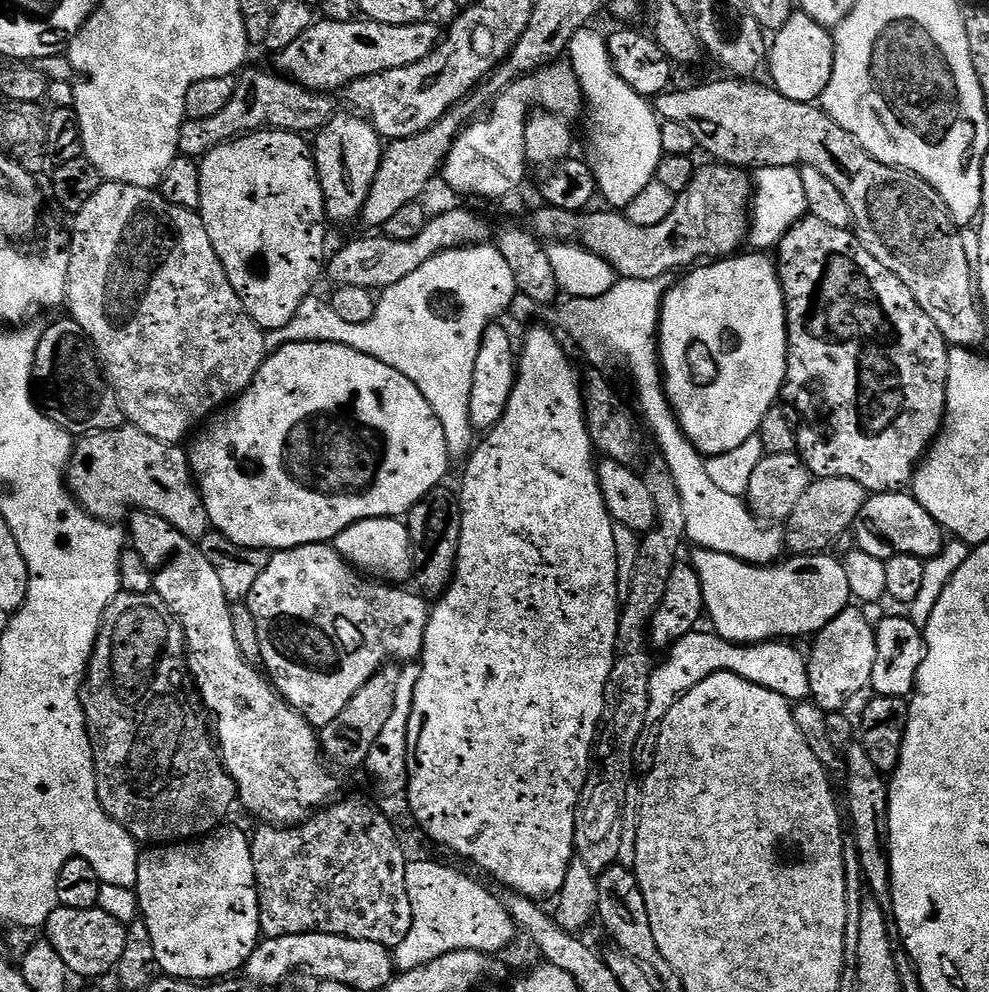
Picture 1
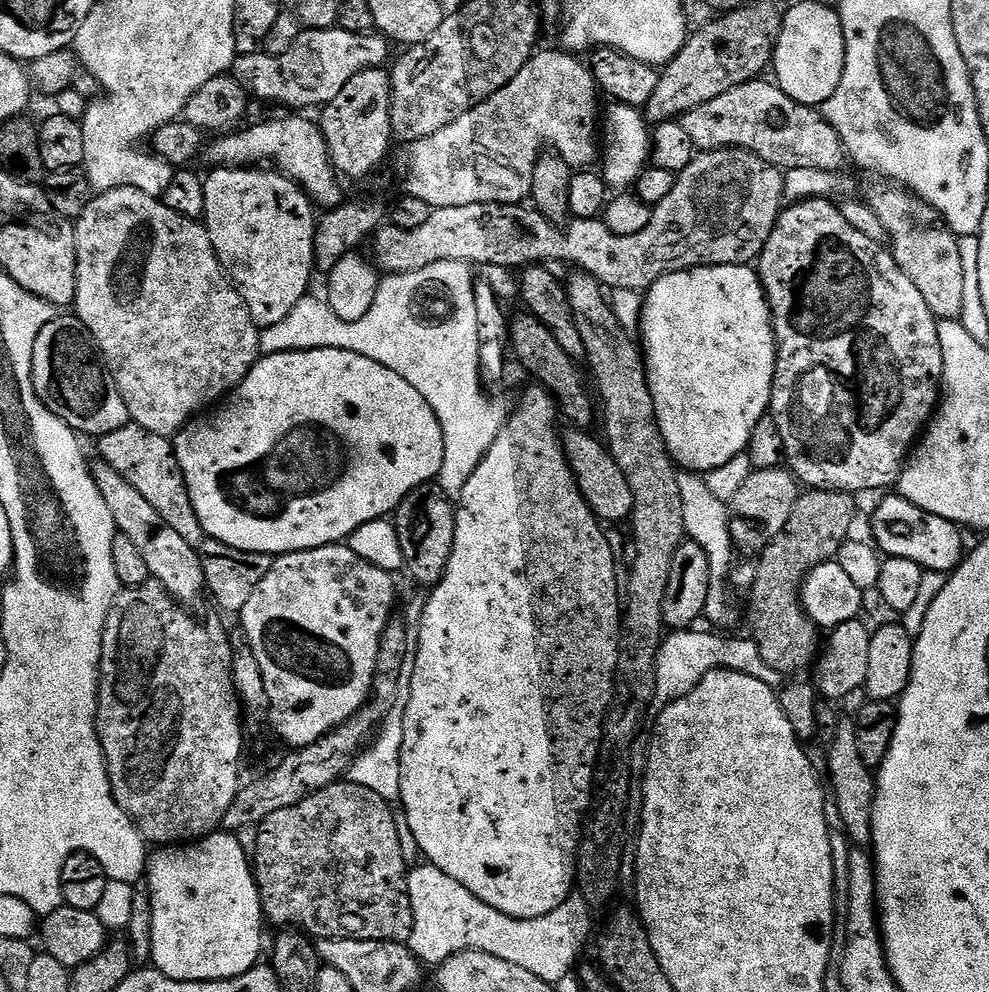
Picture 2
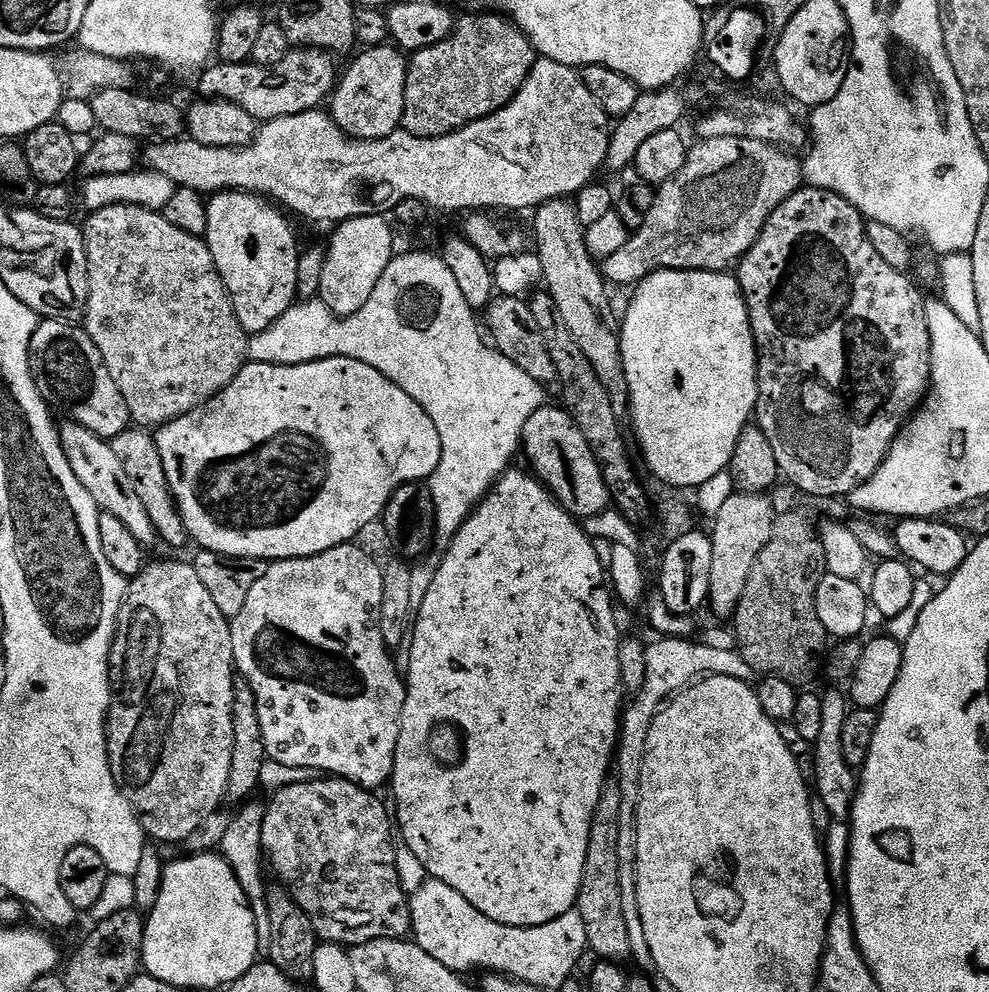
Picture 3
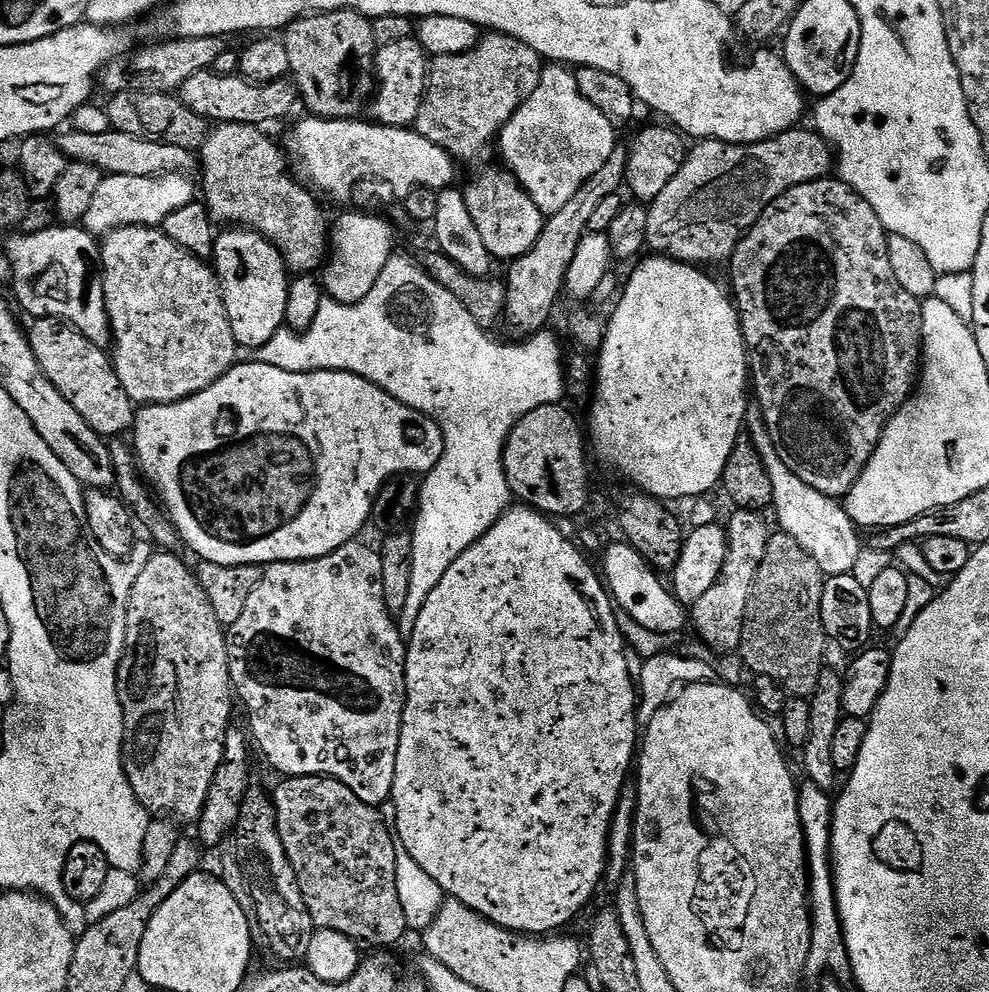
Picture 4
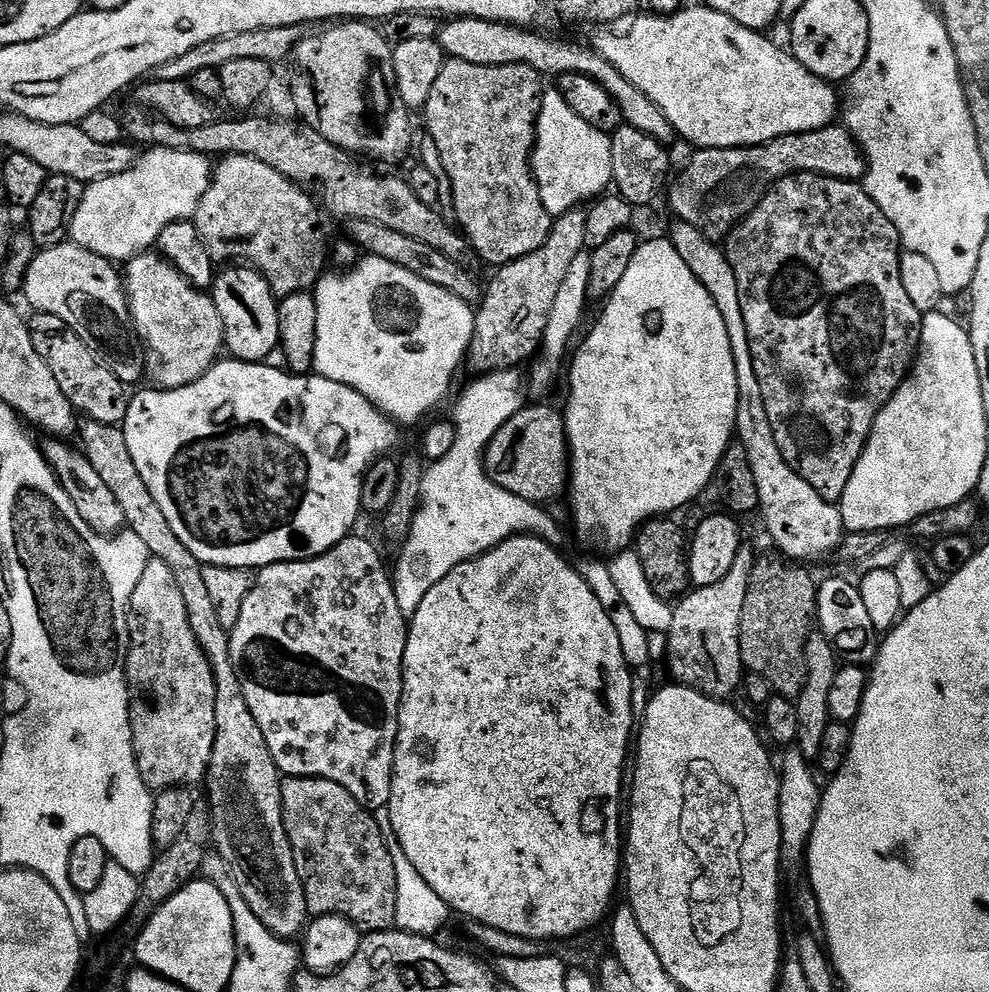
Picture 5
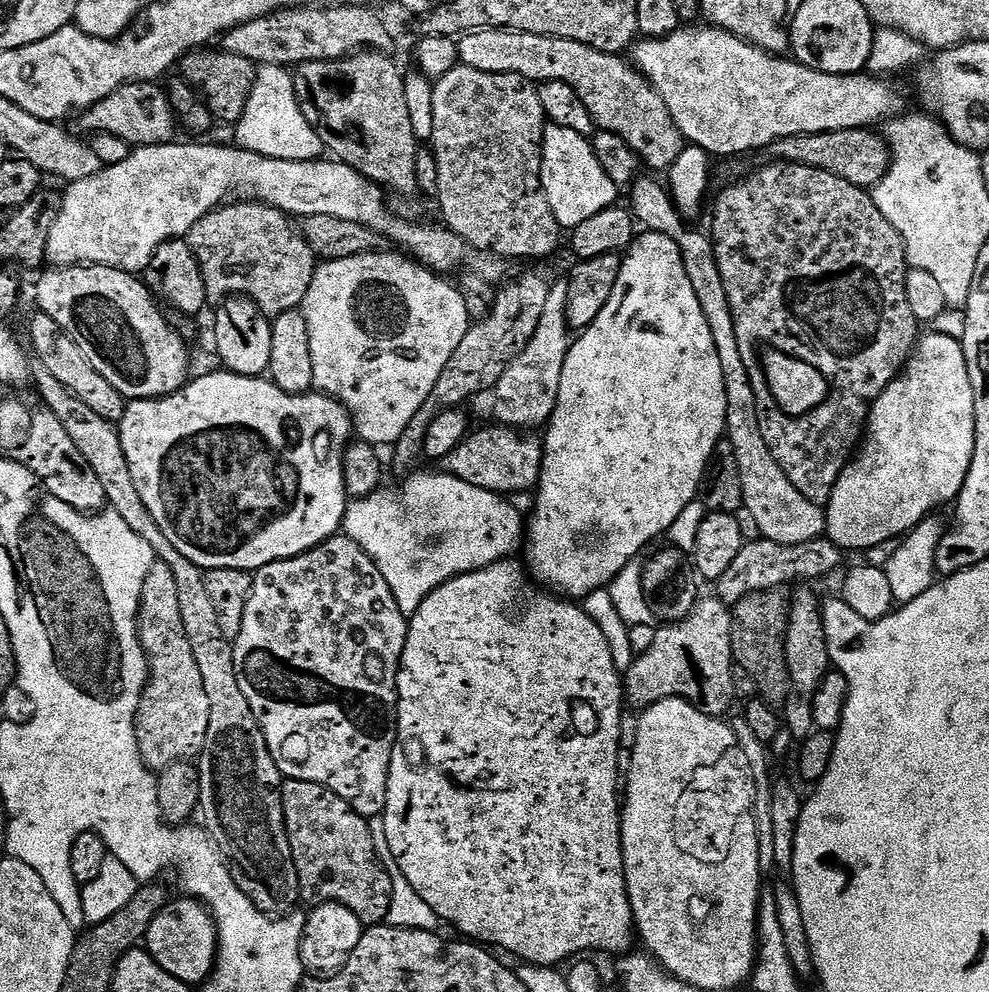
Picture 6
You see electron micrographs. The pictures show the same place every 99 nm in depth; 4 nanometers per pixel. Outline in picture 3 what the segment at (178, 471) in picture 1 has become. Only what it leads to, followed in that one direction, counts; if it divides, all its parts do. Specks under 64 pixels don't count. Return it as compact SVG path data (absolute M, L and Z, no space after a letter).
M129 426L121 436L115 436L110 443L114 454L118 454L118 458L122 458L122 466L126 466L126 474L130 474L130 478L136 481L140 489L142 506L146 506L150 518L155 520L159 539L165 540L172 548L184 548L190 544L190 537L182 520L182 514L178 510L176 499L172 497L172 491L166 482L166 474L162 470L155 435L139 426Z

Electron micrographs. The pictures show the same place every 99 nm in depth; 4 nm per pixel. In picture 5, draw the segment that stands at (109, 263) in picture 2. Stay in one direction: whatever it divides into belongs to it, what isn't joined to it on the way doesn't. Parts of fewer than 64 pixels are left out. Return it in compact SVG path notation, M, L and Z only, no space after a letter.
M149 250L127 261L122 272L132 326L146 353L146 372L157 389L190 386L221 359L224 347L222 318L207 291L196 288L170 261Z

